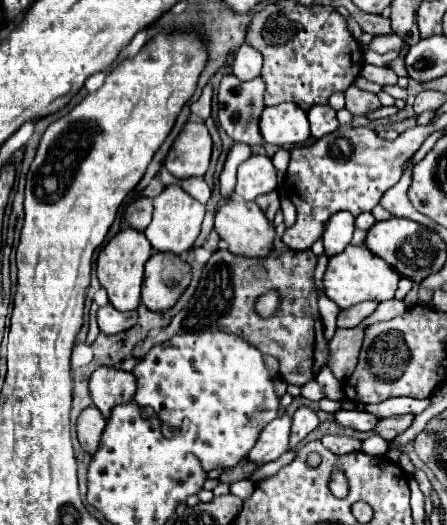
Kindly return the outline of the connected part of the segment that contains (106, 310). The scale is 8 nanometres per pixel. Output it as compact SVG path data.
M112 303L104 305L98 309L96 313L98 317L98 327L102 333L106 335L114 335L114 333L120 333L120 331L126 331L130 329L132 325L136 325L136 319L138 319L138 313L136 311L116 311L112 307Z

